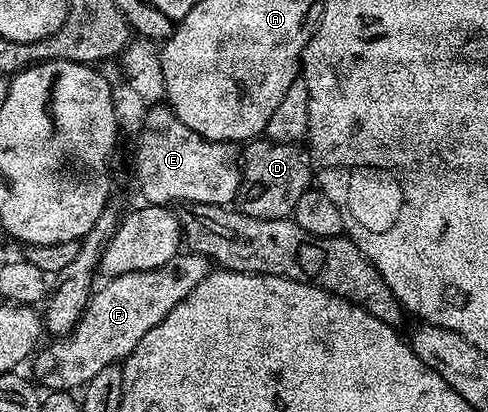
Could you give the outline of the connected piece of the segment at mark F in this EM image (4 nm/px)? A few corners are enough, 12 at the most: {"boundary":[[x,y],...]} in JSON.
{"boundary":[[206,255],[106,278],[32,360],[72,392],[128,359],[206,279]]}

